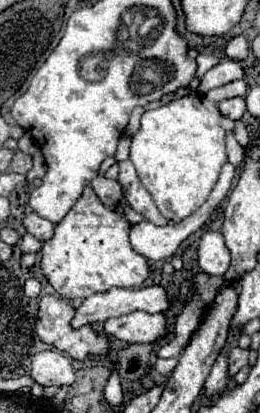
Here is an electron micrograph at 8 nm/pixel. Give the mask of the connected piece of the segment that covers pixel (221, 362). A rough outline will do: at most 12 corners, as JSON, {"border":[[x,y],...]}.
{"border":[[220,353],[204,383],[206,397],[226,391],[228,361]]}

